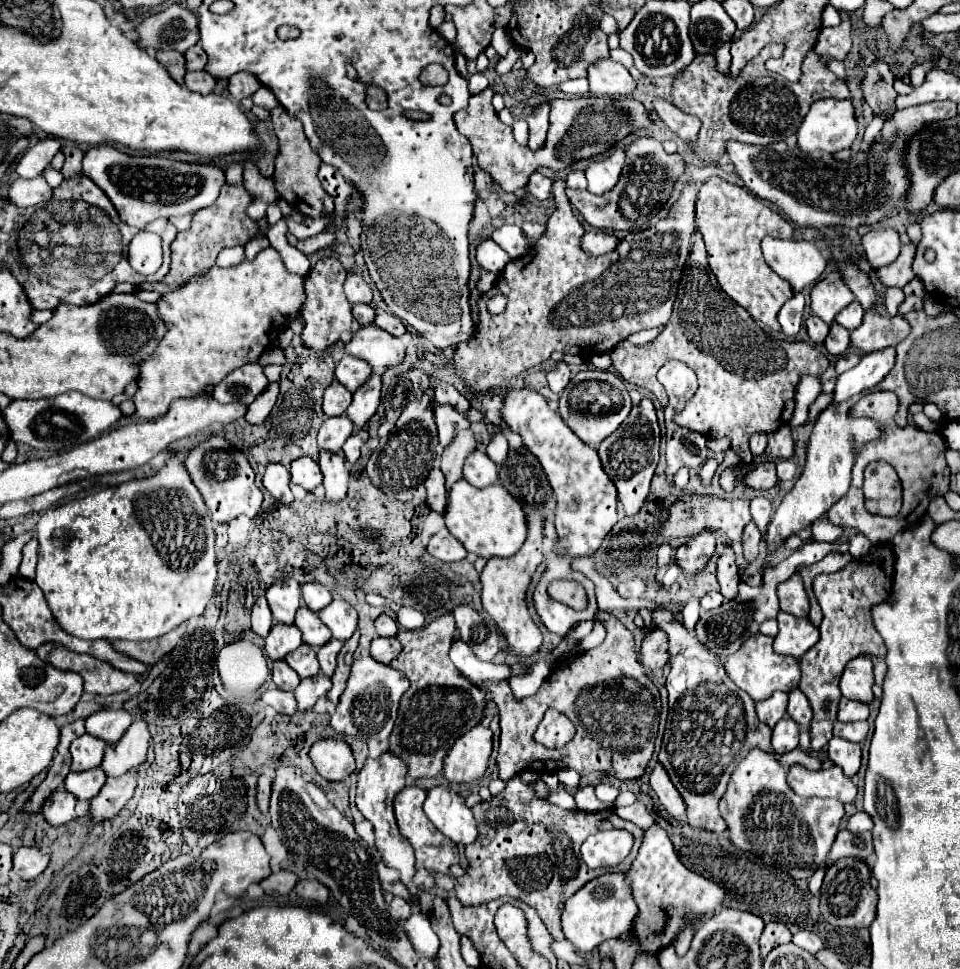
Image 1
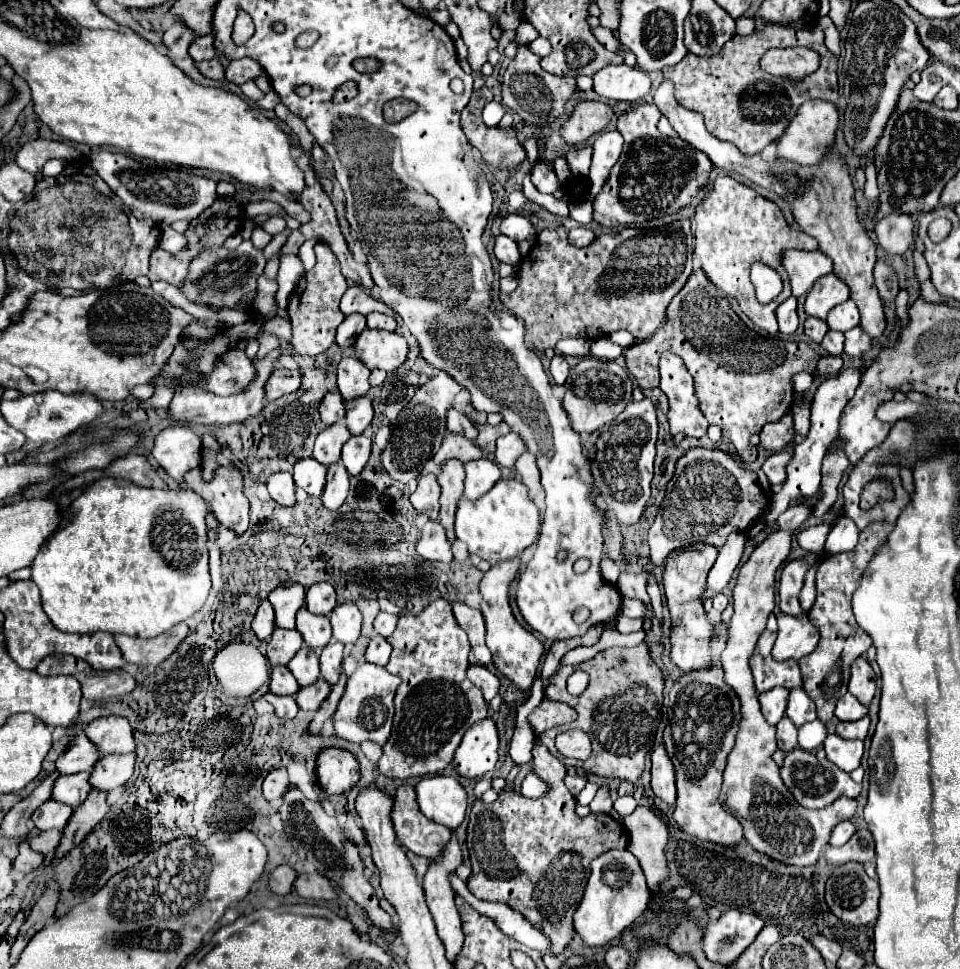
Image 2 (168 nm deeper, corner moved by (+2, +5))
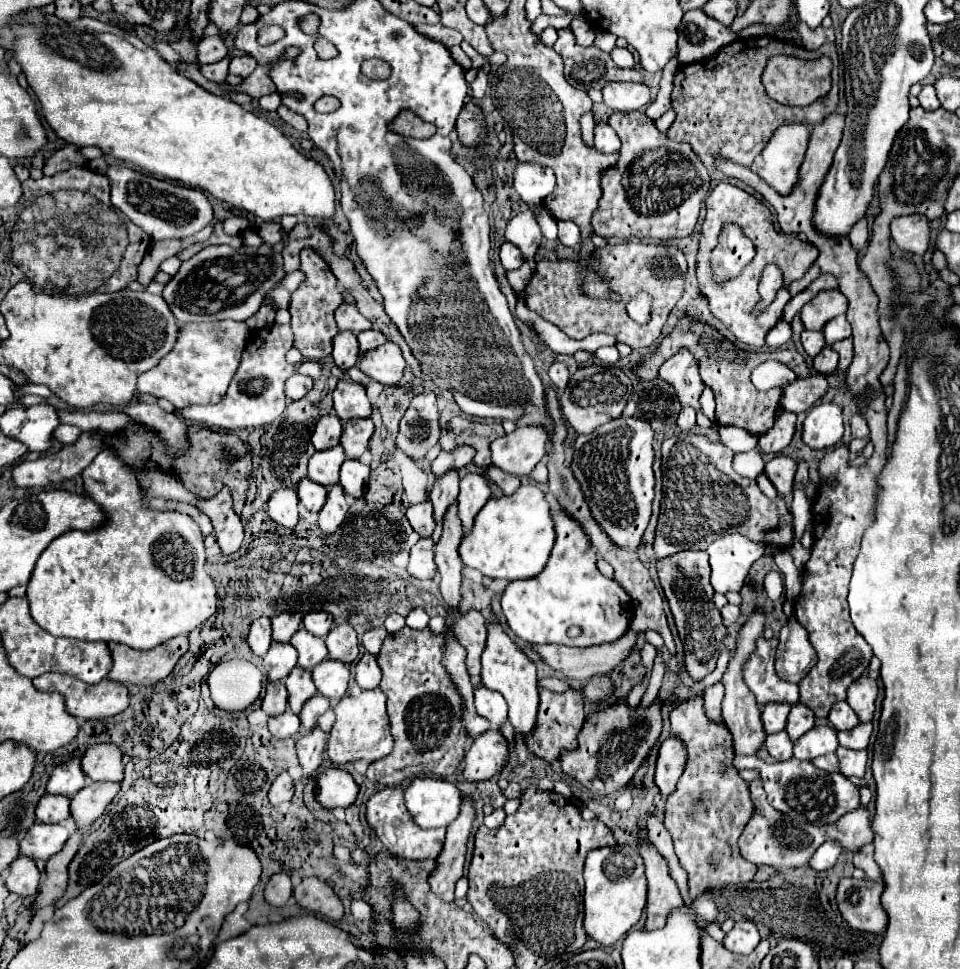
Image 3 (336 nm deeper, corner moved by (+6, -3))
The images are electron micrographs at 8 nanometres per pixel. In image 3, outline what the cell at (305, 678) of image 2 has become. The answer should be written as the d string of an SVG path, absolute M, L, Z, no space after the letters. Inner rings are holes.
M295 666L291 670L291 674L287 676L285 680L287 684L287 690L289 690L289 706L295 714L301 712L301 706L315 694L315 684L313 684L313 678L311 678L311 672L301 668L301 666Z

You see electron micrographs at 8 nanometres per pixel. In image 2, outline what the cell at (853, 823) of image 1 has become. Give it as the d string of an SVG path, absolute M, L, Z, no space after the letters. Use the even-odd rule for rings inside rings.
M843 822L843 824L837 824L831 832L831 838L829 838L829 846L843 846L855 832L855 824L853 822Z

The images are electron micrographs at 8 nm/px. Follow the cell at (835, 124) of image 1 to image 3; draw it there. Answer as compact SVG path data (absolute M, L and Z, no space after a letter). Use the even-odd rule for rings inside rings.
M785 124L773 132L763 148L765 164L759 170L759 176L779 194L789 194L795 186L809 136L809 124Z

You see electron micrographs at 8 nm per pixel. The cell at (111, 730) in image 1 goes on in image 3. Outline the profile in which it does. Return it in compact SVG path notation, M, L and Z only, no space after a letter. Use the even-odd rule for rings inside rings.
M95 744L89 746L87 752L83 754L81 766L83 772L93 780L101 782L119 782L123 780L123 752L119 750L117 744Z

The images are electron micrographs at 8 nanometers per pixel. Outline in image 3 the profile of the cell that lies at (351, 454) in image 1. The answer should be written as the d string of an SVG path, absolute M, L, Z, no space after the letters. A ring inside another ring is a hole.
M345 460L341 464L341 480L339 480L339 484L353 498L361 498L367 478L369 478L369 466L367 464L363 464L359 460Z

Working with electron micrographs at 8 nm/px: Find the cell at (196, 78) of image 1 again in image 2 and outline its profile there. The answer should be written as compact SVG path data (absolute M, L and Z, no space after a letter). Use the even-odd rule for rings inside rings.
M213 58L213 60L207 60L207 62L199 62L197 68L207 78L213 78L213 80L223 80L225 78L225 68L223 68L223 64L221 64L219 58Z

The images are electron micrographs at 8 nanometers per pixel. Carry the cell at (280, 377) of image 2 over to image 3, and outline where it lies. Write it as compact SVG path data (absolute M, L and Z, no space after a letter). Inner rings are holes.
M293 374L287 382L285 382L285 396L289 400L301 400L313 386L313 380L309 376L301 376L301 374Z

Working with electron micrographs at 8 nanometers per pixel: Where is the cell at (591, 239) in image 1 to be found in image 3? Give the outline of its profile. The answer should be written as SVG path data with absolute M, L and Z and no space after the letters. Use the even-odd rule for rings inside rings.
M557 220L559 224L559 240L563 246L577 246L581 242L581 234L579 234L579 228L569 222L569 220Z

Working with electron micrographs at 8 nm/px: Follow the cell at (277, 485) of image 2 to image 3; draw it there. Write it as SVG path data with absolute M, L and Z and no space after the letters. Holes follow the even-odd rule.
M281 488L281 490L275 490L271 496L269 496L269 502L267 502L267 512L269 516L285 526L285 528L291 528L297 524L299 520L299 514L297 514L297 492L295 490L289 490L289 488Z

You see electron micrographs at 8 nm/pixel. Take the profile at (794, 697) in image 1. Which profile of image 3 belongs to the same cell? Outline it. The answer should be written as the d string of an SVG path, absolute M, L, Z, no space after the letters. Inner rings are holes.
M797 702L791 706L789 718L787 718L787 734L789 738L795 742L799 736L803 736L803 732L811 730L815 726L815 714L811 708L807 708L805 704Z

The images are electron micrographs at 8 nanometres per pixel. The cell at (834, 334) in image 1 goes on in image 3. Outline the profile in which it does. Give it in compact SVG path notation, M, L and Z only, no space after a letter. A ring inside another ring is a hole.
M825 346L815 358L813 358L813 368L815 372L825 372L825 374L833 374L837 370L837 362L839 356L831 346Z

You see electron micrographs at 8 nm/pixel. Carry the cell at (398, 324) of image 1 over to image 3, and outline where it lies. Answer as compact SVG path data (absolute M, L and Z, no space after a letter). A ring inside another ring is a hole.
M371 328L371 330L359 332L359 334L357 334L357 340L359 340L359 350L361 350L361 354L363 354L363 352L367 352L367 350L371 350L371 348L377 348L377 346L385 344L385 342L387 342L387 336L385 336L383 332Z

